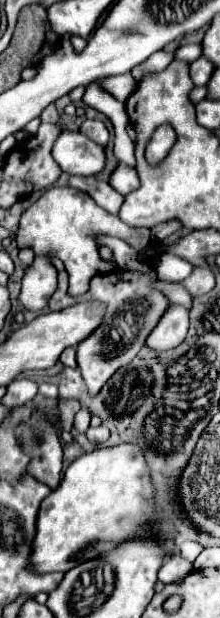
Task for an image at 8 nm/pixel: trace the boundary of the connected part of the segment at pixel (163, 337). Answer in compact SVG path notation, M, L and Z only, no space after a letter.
M171 304L167 314L161 318L161 322L155 326L155 330L149 334L145 344L155 352L173 350L185 340L187 328L189 328L189 312L183 306Z

